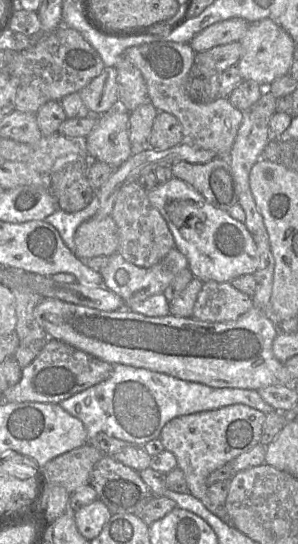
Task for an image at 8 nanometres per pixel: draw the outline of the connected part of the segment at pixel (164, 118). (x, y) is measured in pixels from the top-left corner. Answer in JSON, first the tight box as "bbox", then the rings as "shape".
{"bbox":[147,111,182,150],"shape":[[[158,111],[147,140],[147,147],[164,150],[182,142],[182,126],[179,120],[170,113]]]}

